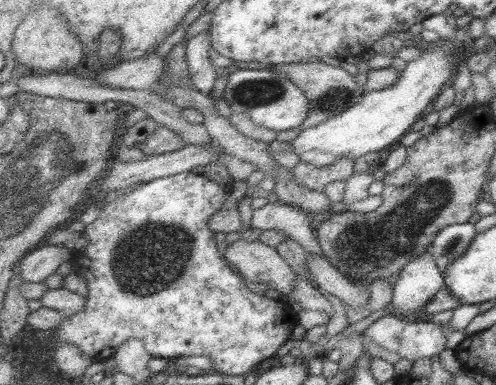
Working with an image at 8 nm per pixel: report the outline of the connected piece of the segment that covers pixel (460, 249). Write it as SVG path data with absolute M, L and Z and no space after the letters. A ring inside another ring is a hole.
M468 222L444 226L434 236L427 250L430 256L434 258L438 270L444 272L446 266L452 260L456 260L458 256L462 256L476 234L474 226Z

